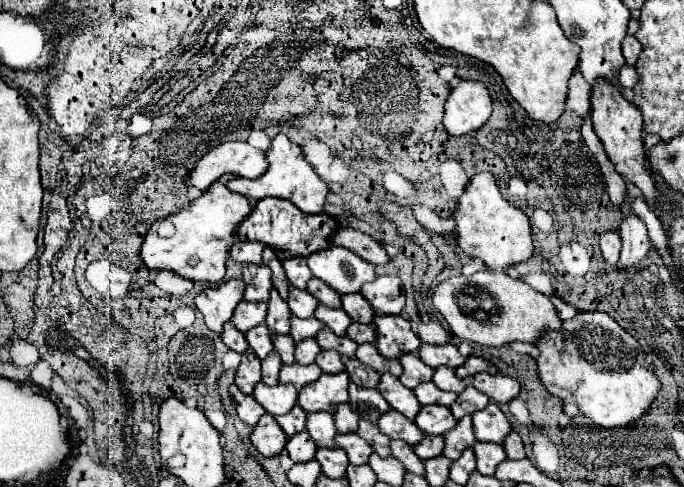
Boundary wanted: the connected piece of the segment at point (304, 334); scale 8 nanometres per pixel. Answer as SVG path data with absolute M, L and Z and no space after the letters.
M296 316L290 318L290 336L292 336L292 340L294 340L296 344L302 342L304 338L316 336L322 328L324 328L324 322L316 320L316 318L306 318L306 320L296 318Z

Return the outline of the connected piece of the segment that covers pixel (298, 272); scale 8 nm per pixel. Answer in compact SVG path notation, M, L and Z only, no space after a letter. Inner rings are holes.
M290 258L290 260L284 260L284 270L286 270L286 278L290 280L290 284L294 288L300 288L304 290L306 282L312 278L312 272L308 270L308 264L306 264L306 258Z

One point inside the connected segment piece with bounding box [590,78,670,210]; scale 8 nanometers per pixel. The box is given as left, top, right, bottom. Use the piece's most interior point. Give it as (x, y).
(618, 123)

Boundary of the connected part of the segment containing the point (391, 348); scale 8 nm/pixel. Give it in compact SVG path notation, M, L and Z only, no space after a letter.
M376 314L376 348L384 358L398 358L404 352L416 352L420 348L418 336L410 330L410 322L402 316Z

